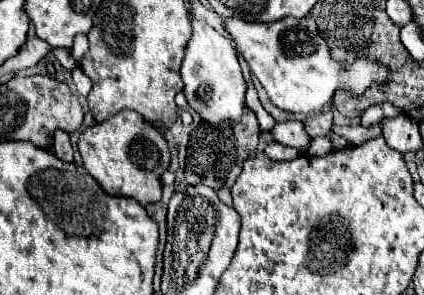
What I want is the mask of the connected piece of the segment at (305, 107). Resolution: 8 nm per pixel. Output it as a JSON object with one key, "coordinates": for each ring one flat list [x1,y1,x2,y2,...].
{"coordinates":[[284,17,274,23,250,23,244,19,226,19,226,29,238,45,238,51,248,61,252,75,258,77,272,103,292,113,318,113,328,105,336,91,346,91,352,97,362,95,374,83,388,81,386,65,360,57,350,65,342,65,330,57,330,47,318,35,312,17]]}

